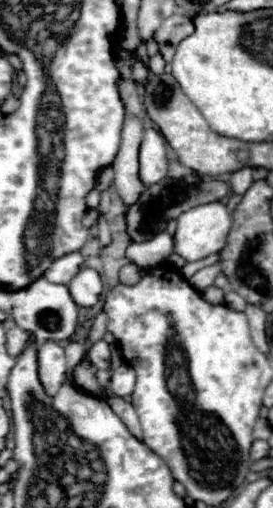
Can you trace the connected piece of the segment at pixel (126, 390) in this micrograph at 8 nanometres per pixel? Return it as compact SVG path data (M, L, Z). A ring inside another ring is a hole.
M124 363L120 367L116 367L112 371L112 379L110 379L110 391L118 397L126 397L134 391L134 385L136 385L136 373L134 369Z

